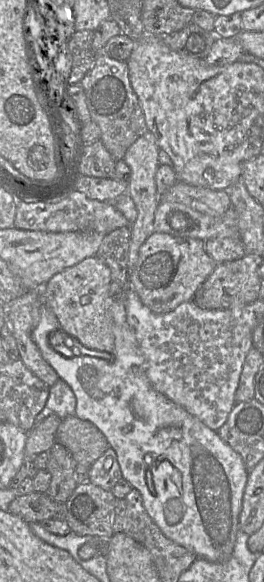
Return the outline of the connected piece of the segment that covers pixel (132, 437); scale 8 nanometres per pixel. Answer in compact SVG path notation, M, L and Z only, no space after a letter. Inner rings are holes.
M109 299L109 322L114 337L111 360L91 356L66 358L52 348L49 344L49 335L58 331L60 325L53 311L44 304L41 307L39 322L32 332L32 339L43 359L73 390L77 399L75 415L82 420L91 421L105 435L110 447L117 454L123 478L141 493L146 511L163 534L194 553L197 558L210 562L224 562L233 553L239 531L239 516L248 479L248 471L243 459L221 439L217 431L210 429L183 407L154 389L146 375L147 361L134 331L127 323L124 301L111 302ZM148 465L152 473L155 494L150 492L146 481ZM174 468L182 476L181 487L178 487L173 480ZM173 498L181 498L185 505L185 513L176 524L170 524L165 517L166 504Z

